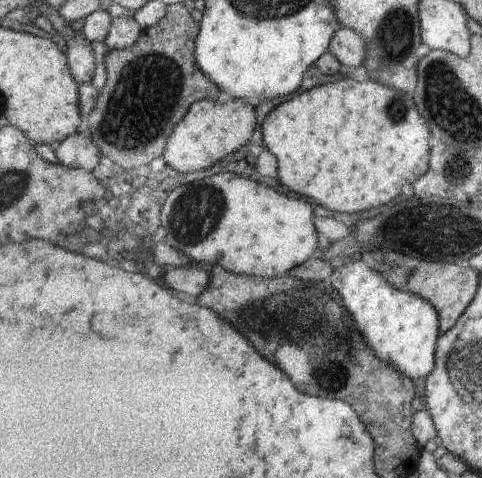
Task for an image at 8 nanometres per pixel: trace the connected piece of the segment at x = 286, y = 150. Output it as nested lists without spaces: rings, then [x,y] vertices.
[[[342,77],[335,82],[329,82],[314,86],[300,94],[291,96],[289,100],[278,104],[273,110],[270,110],[264,117],[263,124],[261,124],[261,135],[264,148],[267,149],[275,158],[277,158],[277,182],[289,188],[291,192],[299,194],[299,196],[305,196],[305,198],[311,198],[315,200],[317,204],[325,204],[331,212],[353,214],[359,211],[372,209],[381,204],[389,205],[396,199],[400,198],[401,186],[405,184],[412,184],[417,178],[423,176],[427,172],[431,136],[429,130],[427,130],[427,124],[425,120],[419,116],[413,100],[403,94],[403,92],[397,92],[397,90],[391,90],[387,86],[381,86],[379,82],[371,82],[367,80],[365,82],[355,81],[353,79]]]

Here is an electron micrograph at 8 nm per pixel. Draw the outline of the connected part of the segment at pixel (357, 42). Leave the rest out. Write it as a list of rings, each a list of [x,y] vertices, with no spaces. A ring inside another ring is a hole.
[[[339,28],[333,32],[331,40],[327,46],[327,52],[339,62],[340,65],[349,68],[357,68],[361,66],[363,60],[363,50],[365,50],[365,42],[361,40],[361,36],[349,28]]]

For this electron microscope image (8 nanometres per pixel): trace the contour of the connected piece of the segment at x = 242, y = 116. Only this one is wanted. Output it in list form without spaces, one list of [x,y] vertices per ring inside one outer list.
[[[223,97],[217,102],[211,102],[211,100],[205,99],[195,101],[191,105],[186,117],[178,124],[168,141],[163,156],[168,172],[181,172],[182,174],[186,174],[195,172],[195,170],[203,170],[203,168],[211,167],[213,162],[219,162],[221,158],[225,158],[228,154],[234,153],[235,150],[249,141],[253,128],[255,128],[255,112],[252,106],[245,104],[244,100]]]

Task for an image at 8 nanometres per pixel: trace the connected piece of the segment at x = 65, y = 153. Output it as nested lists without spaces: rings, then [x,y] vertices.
[[[75,133],[63,140],[55,149],[59,162],[69,168],[89,170],[93,172],[101,162],[101,150],[91,137]]]

